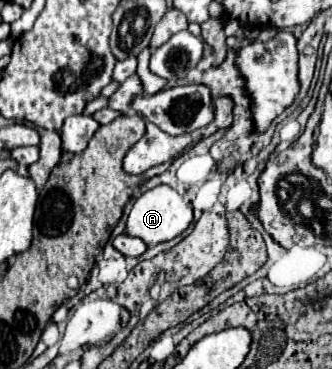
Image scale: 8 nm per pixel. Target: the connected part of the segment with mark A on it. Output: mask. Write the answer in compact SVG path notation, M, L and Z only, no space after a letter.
M159 185L147 193L143 193L131 213L129 213L129 219L127 219L127 235L131 237L139 237L141 241L145 241L147 247L155 247L159 243L165 243L169 239L175 239L177 235L181 235L189 223L193 221L193 205L183 199L173 187L169 185Z

